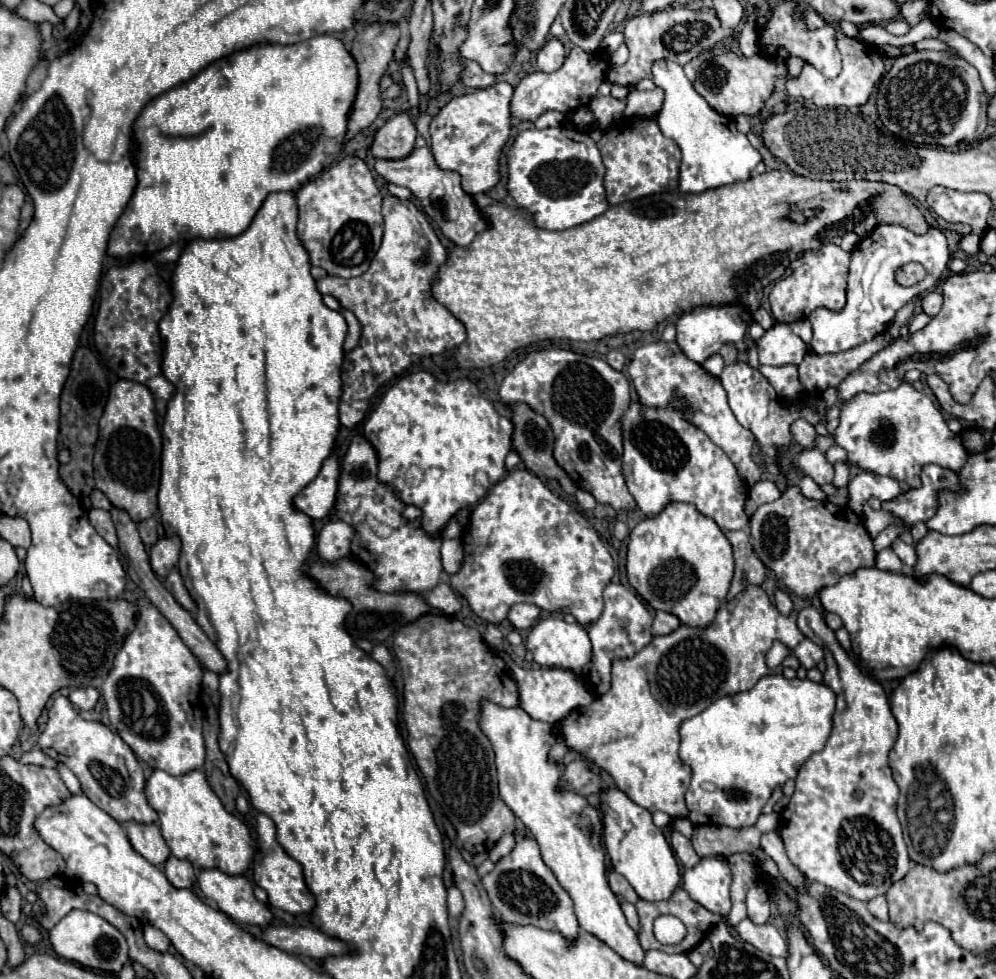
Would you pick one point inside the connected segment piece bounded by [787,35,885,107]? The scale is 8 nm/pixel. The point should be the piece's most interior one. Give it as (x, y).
(860, 75)

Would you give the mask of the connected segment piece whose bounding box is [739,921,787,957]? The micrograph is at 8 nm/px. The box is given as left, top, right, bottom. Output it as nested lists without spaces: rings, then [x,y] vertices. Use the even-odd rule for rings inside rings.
[[[749,921],[749,931],[739,933],[739,937],[747,943],[751,943],[753,947],[761,949],[767,955],[775,955],[775,957],[787,957],[787,941],[777,933],[777,929],[769,923],[763,925],[763,931],[759,931],[759,927],[755,923]]]

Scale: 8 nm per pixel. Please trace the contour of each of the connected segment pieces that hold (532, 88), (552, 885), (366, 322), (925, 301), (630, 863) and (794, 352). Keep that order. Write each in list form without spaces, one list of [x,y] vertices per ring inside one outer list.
[[[573,47],[565,63],[557,71],[553,73],[535,71],[521,79],[511,99],[511,115],[521,121],[537,121],[537,117],[543,115],[545,111],[569,113],[573,109],[585,107],[589,105],[591,97],[597,93],[601,81],[605,79],[605,71],[607,71],[607,61],[601,61],[591,53],[585,53],[583,49]]]
[[[533,837],[519,839],[513,851],[501,857],[491,873],[481,877],[481,883],[491,899],[493,911],[497,911],[497,915],[503,921],[519,925],[535,925],[547,931],[561,931],[569,941],[577,937],[579,923],[573,911],[573,901],[567,895],[567,891],[559,885],[555,875],[549,871],[549,867],[543,863],[539,845]]]
[[[387,195],[383,199],[385,233],[383,243],[371,261],[371,267],[353,279],[325,277],[317,281],[321,295],[333,295],[343,307],[349,307],[359,319],[363,333],[359,345],[345,355],[343,395],[339,421],[355,427],[365,419],[369,399],[379,385],[401,375],[417,359],[445,353],[465,341],[465,327],[431,295],[431,281],[447,251],[433,227],[411,201]]]
[[[929,291],[921,299],[921,307],[929,317],[935,317],[941,311],[941,305],[943,305],[943,297],[937,291]]]
[[[615,787],[601,789],[601,813],[603,813],[603,841],[609,859],[617,873],[621,873],[635,893],[645,901],[667,899],[681,881],[679,865],[671,845],[659,827],[653,825],[651,813],[629,799],[627,793]]]
[[[775,323],[765,335],[755,343],[761,365],[799,365],[807,353],[807,345],[791,333],[785,323]]]

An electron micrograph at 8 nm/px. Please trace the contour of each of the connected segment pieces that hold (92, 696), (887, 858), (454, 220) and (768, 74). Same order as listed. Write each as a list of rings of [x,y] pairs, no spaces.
[[[85,687],[85,689],[73,689],[69,693],[69,699],[81,709],[81,711],[89,711],[95,707],[97,699],[99,699],[99,691],[95,687]]]
[[[805,607],[803,611],[799,611],[797,625],[805,637],[809,637],[825,651],[827,671],[823,675],[823,683],[837,695],[837,707],[833,717],[833,731],[829,741],[825,743],[825,749],[811,755],[799,769],[795,793],[791,795],[789,805],[783,809],[779,819],[779,835],[785,843],[787,857],[807,879],[847,893],[855,899],[869,901],[877,895],[885,895],[887,889],[895,881],[903,879],[911,869],[901,823],[895,815],[899,787],[893,781],[887,763],[887,755],[897,739],[897,721],[891,715],[883,687],[875,679],[859,671],[859,667],[843,651],[839,641],[835,639],[835,633],[827,627],[823,615],[815,607]]]
[[[429,147],[413,149],[411,155],[407,155],[403,159],[377,159],[375,171],[385,181],[411,189],[413,197],[417,201],[421,201],[425,213],[441,227],[443,235],[449,241],[453,241],[455,245],[461,245],[461,247],[469,245],[475,239],[475,235],[479,235],[487,227],[487,221],[481,215],[481,211],[477,209],[473,197],[461,189],[461,177],[455,171],[439,169],[435,165],[435,159],[433,159]]]
[[[725,51],[725,53],[713,55],[699,67],[697,79],[695,79],[695,91],[701,97],[705,97],[705,101],[721,115],[727,115],[727,117],[735,117],[741,113],[757,115],[763,109],[765,101],[771,97],[775,89],[775,81],[781,77],[787,77],[785,63],[769,61],[763,55],[753,55],[745,59],[745,57],[737,57],[731,51]]]

